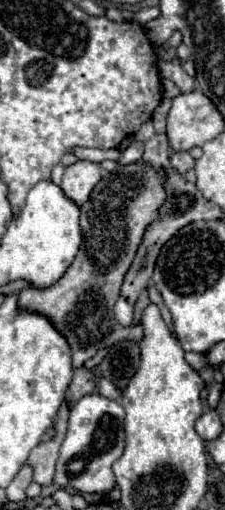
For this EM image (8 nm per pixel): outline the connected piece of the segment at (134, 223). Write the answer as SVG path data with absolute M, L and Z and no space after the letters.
M138 164L120 166L116 172L108 174L106 178L102 178L96 184L96 188L90 194L90 200L80 208L82 216L88 216L88 222L80 222L82 246L76 254L74 262L66 270L66 274L50 288L44 288L44 290L24 288L18 292L18 308L20 310L36 312L36 314L48 318L52 322L52 326L66 338L66 342L72 350L74 368L82 366L100 348L112 346L118 340L124 340L124 338L130 338L136 342L142 340L142 334L130 334L132 332L130 328L124 328L118 324L118 320L114 318L112 306L120 296L120 286L122 286L124 274L130 268L130 262L136 254L138 242L142 240L146 226L150 226L150 222L154 218L158 218L158 206L162 204L162 198L166 198L166 194L164 194L164 186L162 186L162 174L158 170L154 170L152 166L138 166Z

